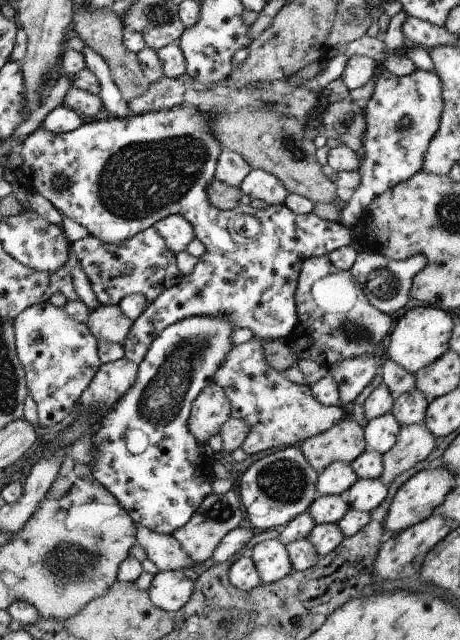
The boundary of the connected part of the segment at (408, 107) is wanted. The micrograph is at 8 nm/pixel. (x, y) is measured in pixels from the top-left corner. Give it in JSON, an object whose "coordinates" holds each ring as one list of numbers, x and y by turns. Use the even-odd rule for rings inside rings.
{"coordinates":[[383,66,380,75,374,80,369,100,359,106,366,120,362,138,363,154,357,170,360,183,340,212,342,225,355,229,355,226,360,224,363,209,367,208,376,196,422,169,429,143,440,125,444,107,442,90,442,80,435,71,415,69,409,74,397,76],[404,117,410,118,406,127,402,127]]}

